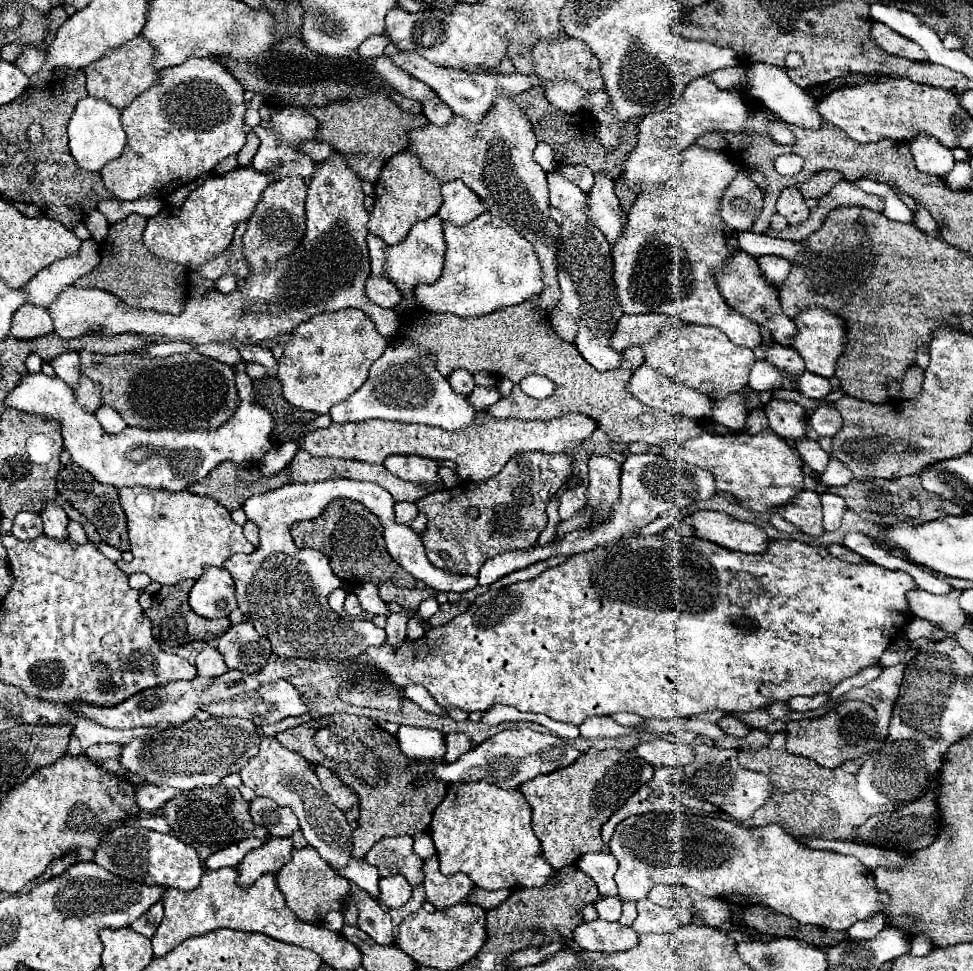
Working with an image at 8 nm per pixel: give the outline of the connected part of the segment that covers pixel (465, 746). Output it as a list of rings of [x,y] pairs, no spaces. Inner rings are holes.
[[[446,734],[444,736],[446,742],[446,754],[444,754],[444,762],[454,762],[458,760],[464,752],[468,752],[472,748],[472,742],[468,740],[466,734]]]

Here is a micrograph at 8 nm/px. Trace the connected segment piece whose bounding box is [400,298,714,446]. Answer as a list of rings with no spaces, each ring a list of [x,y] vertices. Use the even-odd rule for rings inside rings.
[[[530,298],[522,304],[502,308],[478,318],[460,318],[454,314],[428,312],[424,308],[414,308],[408,322],[400,328],[400,338],[416,344],[424,356],[434,358],[434,364],[442,376],[450,376],[452,370],[464,368],[470,374],[486,370],[490,374],[502,374],[514,382],[512,404],[498,404],[500,408],[490,408],[488,412],[496,418],[520,418],[520,420],[552,420],[572,412],[586,414],[598,426],[604,426],[604,432],[610,440],[630,444],[646,442],[650,446],[664,446],[668,442],[684,442],[700,436],[702,432],[714,432],[702,422],[672,416],[662,410],[654,410],[638,402],[630,390],[628,382],[632,378],[630,370],[618,368],[610,372],[594,370],[576,350],[574,344],[564,342],[554,328],[550,326],[548,312],[538,308],[538,298]],[[528,374],[542,374],[556,384],[556,390],[550,398],[534,400],[526,396],[520,388],[520,380]]]

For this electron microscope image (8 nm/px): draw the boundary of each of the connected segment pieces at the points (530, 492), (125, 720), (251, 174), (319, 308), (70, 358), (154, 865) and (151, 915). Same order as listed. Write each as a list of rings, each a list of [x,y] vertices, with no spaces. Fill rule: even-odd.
[[[522,452],[520,456],[512,456],[508,460],[508,464],[504,466],[504,470],[490,480],[484,480],[484,482],[468,480],[468,482],[460,482],[454,488],[436,490],[436,492],[424,496],[420,500],[420,512],[424,512],[428,518],[428,526],[422,532],[422,544],[424,544],[428,560],[438,568],[478,576],[480,566],[488,558],[502,554],[506,550],[522,550],[522,548],[534,546],[538,540],[538,534],[544,530],[544,526],[548,522],[544,506],[548,504],[550,496],[562,488],[562,484],[568,480],[570,472],[572,472],[572,462],[562,452],[560,454]],[[468,508],[476,508],[478,516],[472,518],[468,514]]]
[[[276,658],[276,660],[268,660],[268,664],[258,674],[246,674],[240,670],[230,670],[224,676],[218,676],[216,680],[196,676],[194,680],[176,680],[176,682],[168,682],[160,688],[146,688],[144,692],[138,692],[136,696],[130,696],[128,700],[124,700],[122,704],[112,706],[112,708],[98,708],[98,706],[90,706],[84,702],[74,702],[72,708],[76,710],[76,714],[88,716],[88,718],[92,718],[98,724],[104,724],[108,728],[124,730],[124,728],[138,728],[138,726],[162,728],[162,724],[178,726],[178,724],[188,722],[202,706],[234,698],[240,692],[256,692],[256,688],[260,688],[260,684],[272,684],[276,680],[288,680],[290,676],[296,676],[296,674],[300,674],[300,668],[292,660]]]
[[[236,168],[226,172],[224,176],[208,178],[196,192],[192,192],[182,208],[164,206],[160,214],[148,218],[144,230],[144,244],[148,250],[160,258],[178,262],[196,270],[200,264],[220,254],[232,242],[232,234],[240,222],[250,220],[258,202],[262,200],[262,192],[274,182],[270,174],[256,172],[254,168]]]
[[[334,152],[328,160],[320,162],[316,166],[312,182],[308,184],[306,234],[302,238],[302,244],[290,254],[290,260],[280,260],[276,268],[270,268],[268,272],[254,272],[250,278],[246,278],[246,282],[242,284],[244,290],[234,290],[232,294],[226,294],[226,296],[212,290],[206,298],[188,300],[186,310],[178,316],[172,316],[172,314],[160,314],[154,310],[130,308],[128,304],[120,302],[114,294],[100,288],[68,286],[64,288],[64,292],[60,292],[54,304],[48,306],[48,314],[54,322],[54,332],[60,338],[78,338],[84,334],[116,336],[124,332],[134,332],[134,334],[160,334],[168,338],[186,336],[194,344],[228,342],[236,346],[236,344],[258,344],[258,342],[272,340],[282,334],[292,334],[296,326],[310,320],[314,314],[324,314],[324,312],[344,310],[344,308],[358,308],[358,310],[364,310],[364,313],[372,319],[381,335],[386,336],[385,338],[393,338],[400,326],[397,313],[375,305],[364,296],[364,284],[366,284],[366,278],[370,276],[370,258],[368,258],[368,248],[366,248],[370,214],[364,208],[364,192],[360,188],[360,182],[362,180],[354,174],[354,170],[348,168],[344,160],[340,160],[338,152]]]
[[[66,352],[58,358],[54,358],[50,364],[58,378],[62,378],[70,388],[76,388],[78,378],[80,378],[80,360],[78,360],[76,352]]]
[[[122,824],[116,826],[108,840],[100,844],[94,854],[94,862],[104,866],[106,870],[114,872],[116,876],[140,882],[140,884],[156,884],[166,888],[176,888],[182,892],[190,892],[200,886],[200,880],[206,872],[204,862],[200,860],[198,852],[184,844],[180,838],[172,834],[160,834],[136,824]]]
[[[156,902],[148,912],[144,912],[144,914],[142,914],[134,924],[132,924],[132,928],[134,928],[136,932],[144,934],[146,938],[152,938],[154,932],[156,932],[156,928],[158,928],[160,922],[162,922],[162,916],[164,916],[162,904]]]

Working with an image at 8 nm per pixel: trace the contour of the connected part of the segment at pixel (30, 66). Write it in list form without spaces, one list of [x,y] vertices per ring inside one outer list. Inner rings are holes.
[[[28,46],[28,48],[20,54],[20,58],[16,60],[16,66],[18,66],[26,76],[34,76],[34,74],[38,74],[38,72],[42,70],[44,62],[46,62],[44,50],[38,50],[38,48],[34,48],[34,46]]]

